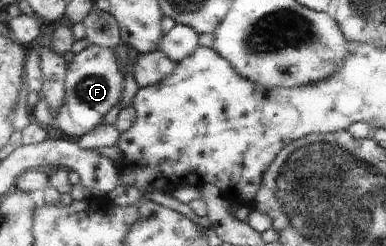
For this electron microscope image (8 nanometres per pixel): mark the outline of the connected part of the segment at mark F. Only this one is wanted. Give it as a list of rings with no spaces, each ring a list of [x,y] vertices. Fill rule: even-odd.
[[[91,45],[87,50],[75,54],[68,61],[66,71],[65,99],[54,117],[56,125],[69,139],[83,137],[85,133],[93,131],[101,125],[107,113],[119,103],[125,81],[119,69],[119,61],[111,48]]]

